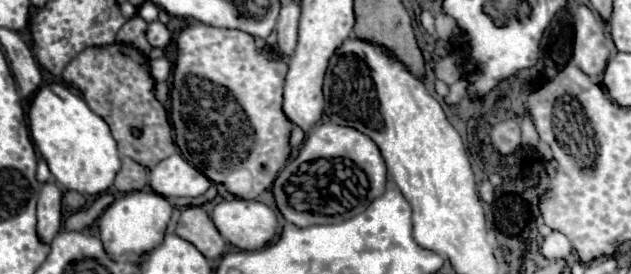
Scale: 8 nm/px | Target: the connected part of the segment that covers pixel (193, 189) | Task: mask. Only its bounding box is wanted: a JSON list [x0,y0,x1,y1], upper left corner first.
[150,154,210,198]

